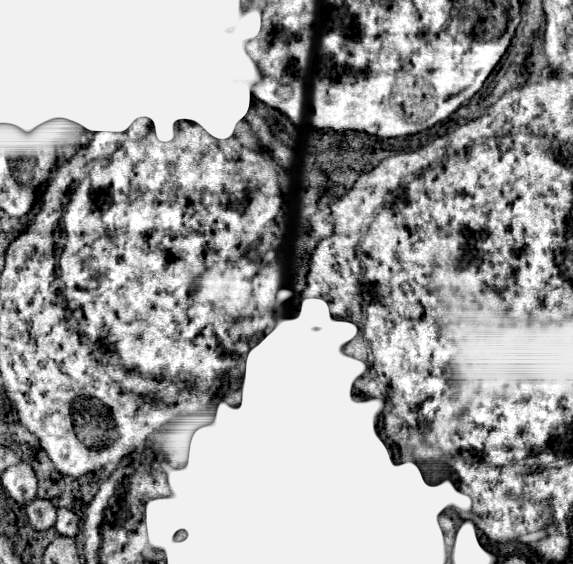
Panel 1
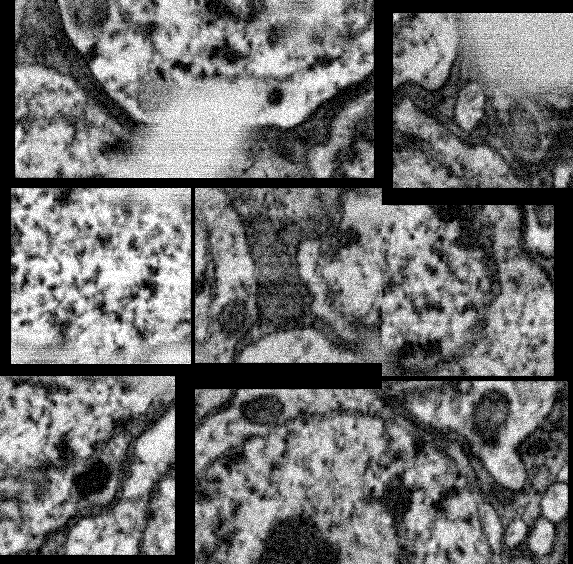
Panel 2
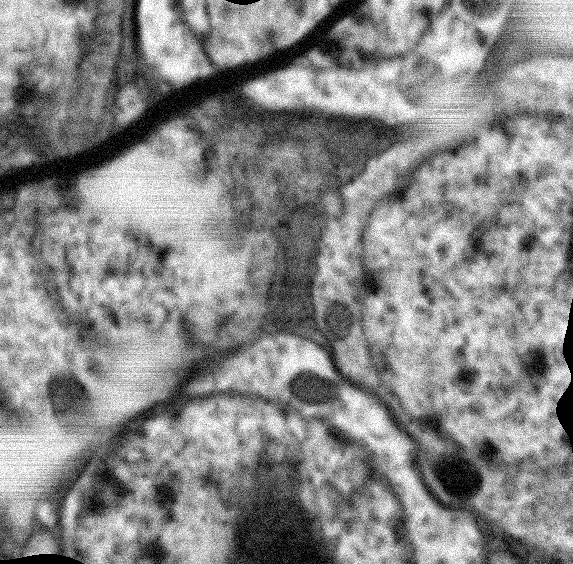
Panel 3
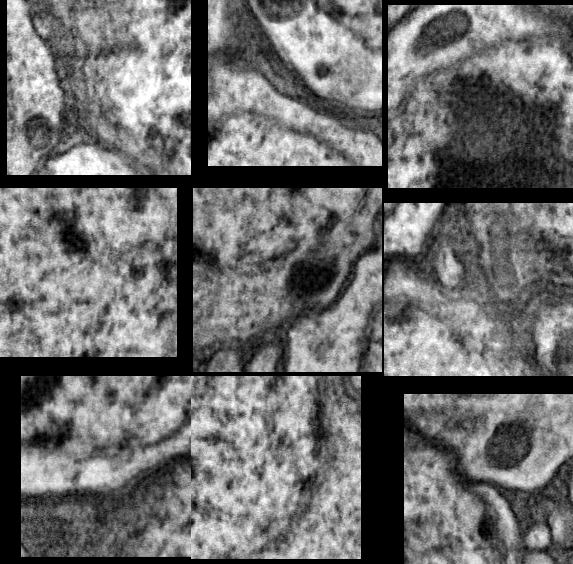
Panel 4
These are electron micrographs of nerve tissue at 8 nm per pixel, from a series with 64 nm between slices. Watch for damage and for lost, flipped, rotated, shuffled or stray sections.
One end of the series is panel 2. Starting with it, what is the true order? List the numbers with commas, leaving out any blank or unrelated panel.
2, 3, 1, 4

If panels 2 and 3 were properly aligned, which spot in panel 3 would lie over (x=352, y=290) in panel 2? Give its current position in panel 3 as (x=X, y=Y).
(x=214, y=287)

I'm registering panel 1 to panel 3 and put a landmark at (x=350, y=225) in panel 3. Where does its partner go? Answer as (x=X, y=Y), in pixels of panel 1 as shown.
(x=341, y=241)

